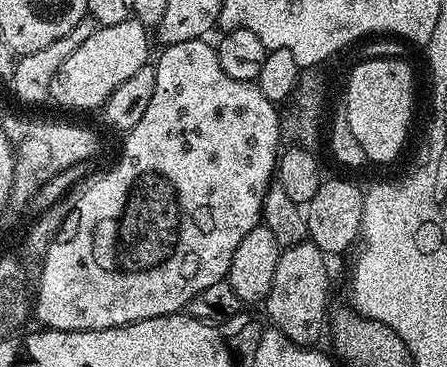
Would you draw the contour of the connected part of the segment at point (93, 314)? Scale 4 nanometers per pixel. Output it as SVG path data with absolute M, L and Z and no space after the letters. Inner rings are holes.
M205 39L179 41L179 45L168 45L162 51L165 52L155 59L157 72L151 105L147 105L139 125L135 125L135 129L131 129L124 136L125 148L122 149L117 164L106 175L98 174L92 180L90 188L79 198L79 203L49 243L35 294L35 319L41 322L38 324L42 328L50 331L98 331L122 327L135 321L147 321L160 315L184 312L191 300L203 293L203 289L222 282L228 276L231 257L235 257L239 241L243 241L243 237L247 237L247 233L251 233L251 229L255 229L262 222L261 206L265 191L274 182L279 148L283 143L278 104L263 97L256 82L227 77L227 73L223 73L223 65L219 65L217 48L212 42L209 44Z

